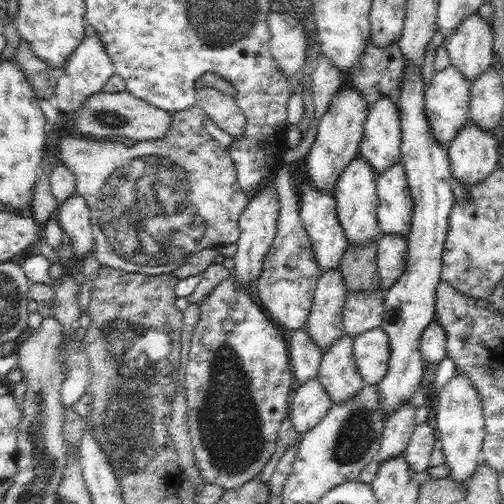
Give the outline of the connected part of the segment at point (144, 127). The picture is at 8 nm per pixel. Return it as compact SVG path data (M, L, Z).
M100 91L92 94L82 103L79 110L68 115L64 125L96 138L116 136L128 137L136 141L159 139L164 137L170 129L171 114L155 107L128 91L116 92L116 94Z

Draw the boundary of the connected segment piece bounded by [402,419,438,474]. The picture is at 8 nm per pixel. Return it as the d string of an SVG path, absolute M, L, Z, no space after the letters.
M432 419L422 422L414 427L414 432L402 453L408 465L417 473L426 471L431 466L431 452L434 448L438 434Z

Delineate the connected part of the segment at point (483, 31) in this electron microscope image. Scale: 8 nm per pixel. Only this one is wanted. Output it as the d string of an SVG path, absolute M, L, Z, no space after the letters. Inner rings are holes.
M478 11L464 18L444 46L450 63L470 82L475 82L480 74L498 62L493 50L492 27Z

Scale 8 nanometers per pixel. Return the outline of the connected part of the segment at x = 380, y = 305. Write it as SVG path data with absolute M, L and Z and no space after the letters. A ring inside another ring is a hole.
M382 286L374 291L347 291L342 322L344 331L355 338L378 328L384 316L385 291Z

